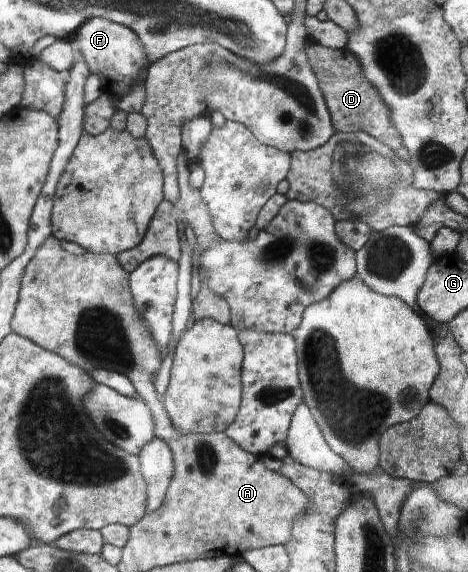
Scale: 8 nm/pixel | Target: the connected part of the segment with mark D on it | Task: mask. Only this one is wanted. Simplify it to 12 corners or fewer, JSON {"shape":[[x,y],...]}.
{"shape":[[348,48],[306,50],[336,132],[402,145],[392,107]]}

